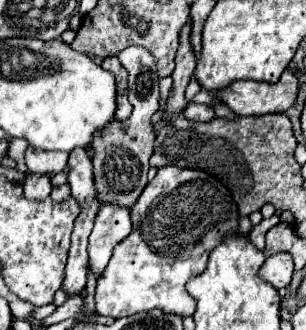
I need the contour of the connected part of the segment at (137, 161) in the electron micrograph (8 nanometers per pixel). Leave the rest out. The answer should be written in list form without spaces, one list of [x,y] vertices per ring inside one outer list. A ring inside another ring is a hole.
[[[128,46],[120,54],[120,64],[128,70],[128,98],[134,106],[130,118],[126,122],[112,122],[102,134],[94,136],[92,148],[96,150],[96,156],[92,158],[94,164],[94,180],[98,190],[100,202],[116,202],[120,206],[130,208],[140,192],[144,190],[146,176],[148,176],[148,158],[154,150],[154,130],[150,124],[152,114],[158,110],[158,76],[156,76],[156,64],[154,56],[140,46]]]

